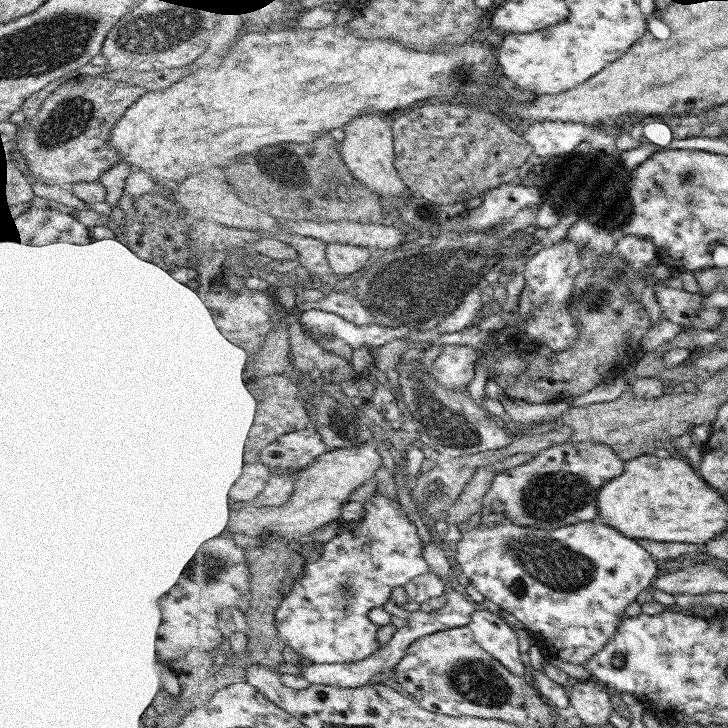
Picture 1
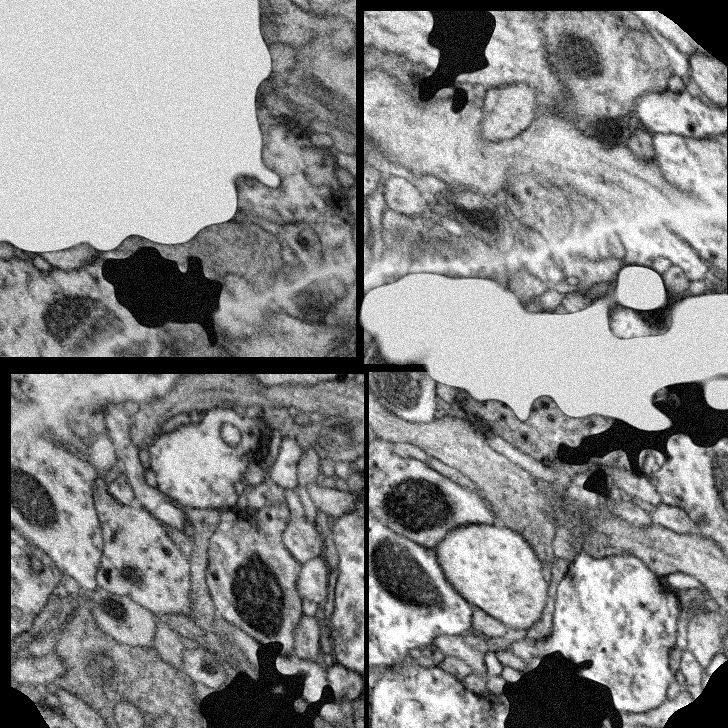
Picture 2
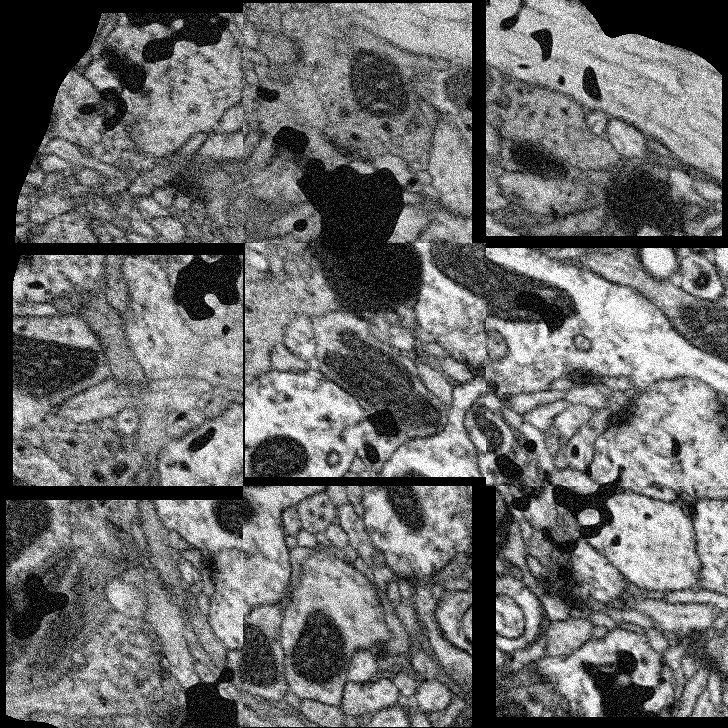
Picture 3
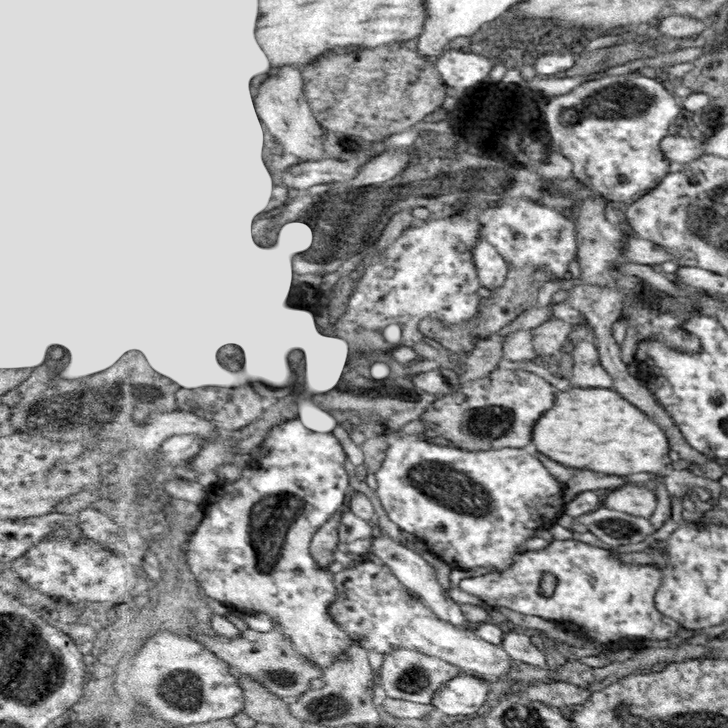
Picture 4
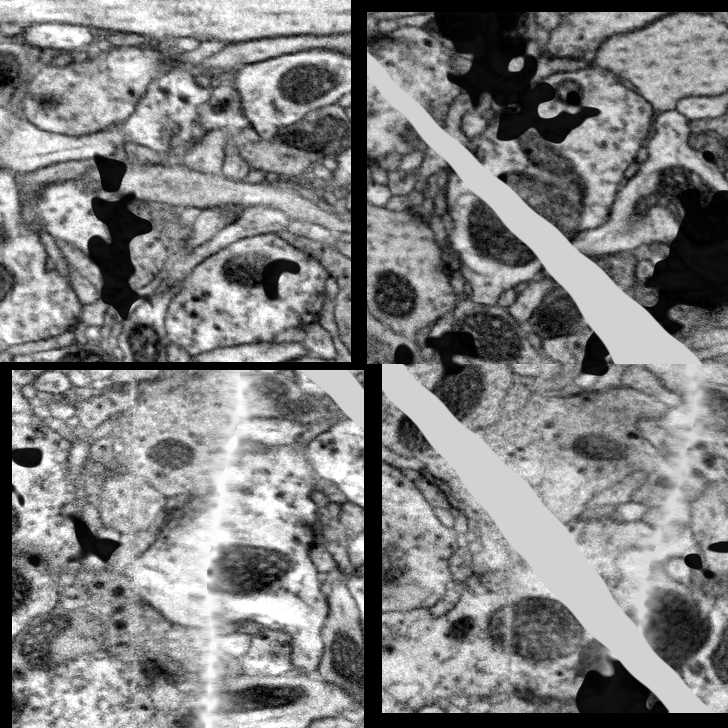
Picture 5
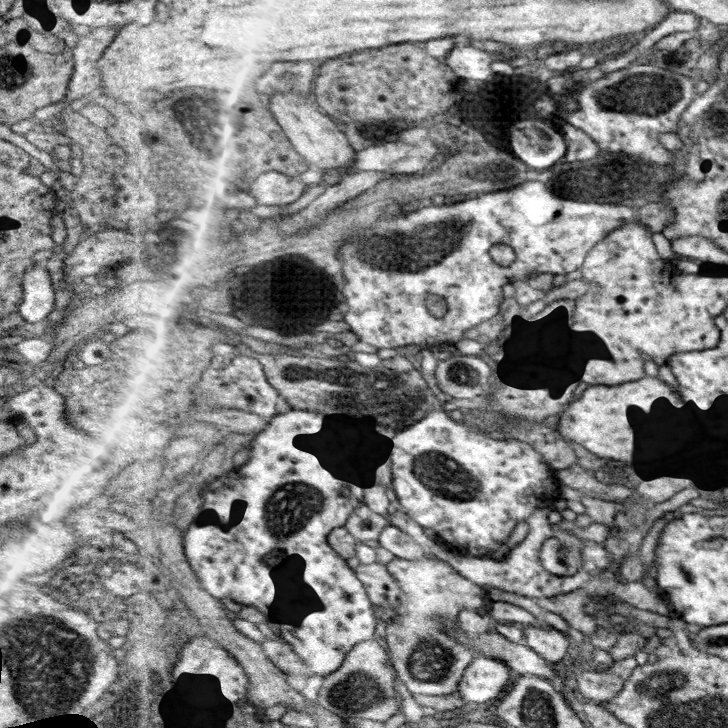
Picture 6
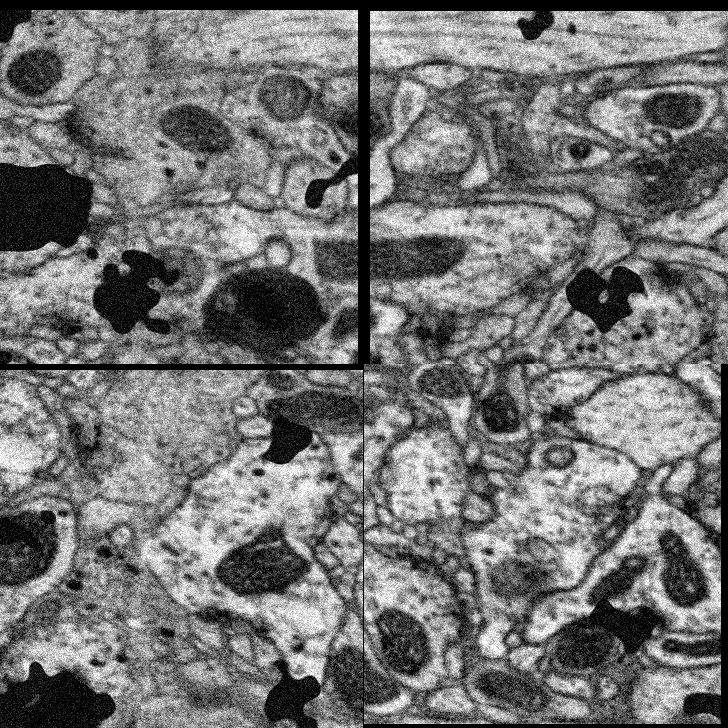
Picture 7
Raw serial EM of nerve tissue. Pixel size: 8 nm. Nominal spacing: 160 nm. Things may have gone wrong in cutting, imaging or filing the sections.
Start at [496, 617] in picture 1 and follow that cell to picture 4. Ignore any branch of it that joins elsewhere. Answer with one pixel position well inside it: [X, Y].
[412, 568]

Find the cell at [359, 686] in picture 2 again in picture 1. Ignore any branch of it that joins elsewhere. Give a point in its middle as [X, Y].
[594, 703]

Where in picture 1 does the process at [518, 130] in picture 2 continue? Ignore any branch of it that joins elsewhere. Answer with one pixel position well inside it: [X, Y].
[369, 151]

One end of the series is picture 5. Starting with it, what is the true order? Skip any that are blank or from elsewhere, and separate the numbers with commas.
5, 7, 3, 6, 4, 1, 2

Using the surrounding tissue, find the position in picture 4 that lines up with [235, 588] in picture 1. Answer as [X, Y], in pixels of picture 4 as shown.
[163, 530]

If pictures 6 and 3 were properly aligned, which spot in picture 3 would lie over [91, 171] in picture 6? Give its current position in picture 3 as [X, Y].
[256, 69]

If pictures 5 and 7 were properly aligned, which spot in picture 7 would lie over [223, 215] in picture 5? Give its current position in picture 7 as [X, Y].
[593, 246]

